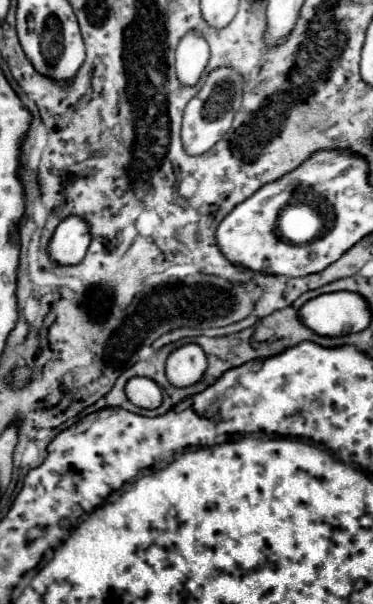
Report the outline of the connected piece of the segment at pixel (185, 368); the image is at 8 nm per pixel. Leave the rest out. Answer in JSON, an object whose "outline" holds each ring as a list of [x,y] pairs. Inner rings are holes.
{"outline":[[[185,343],[167,357],[167,379],[175,387],[187,387],[199,381],[207,369],[207,359],[197,343]]]}

